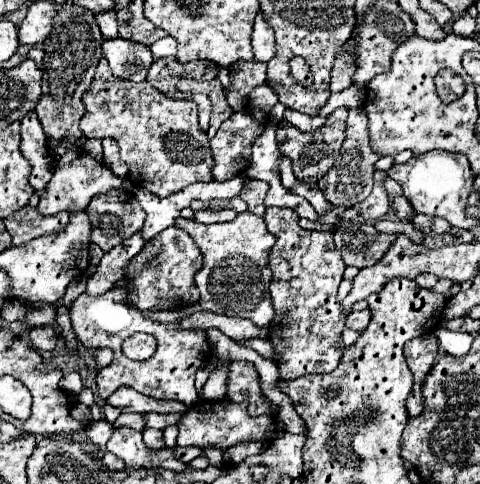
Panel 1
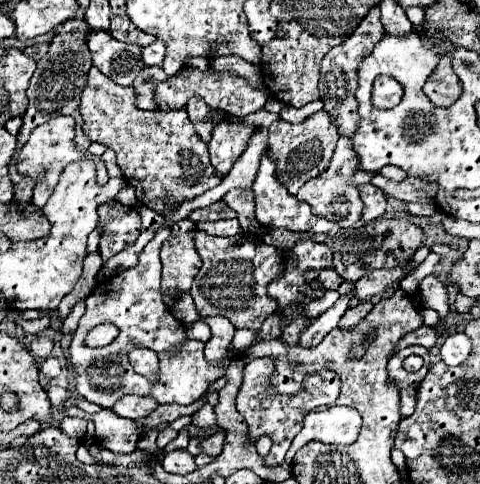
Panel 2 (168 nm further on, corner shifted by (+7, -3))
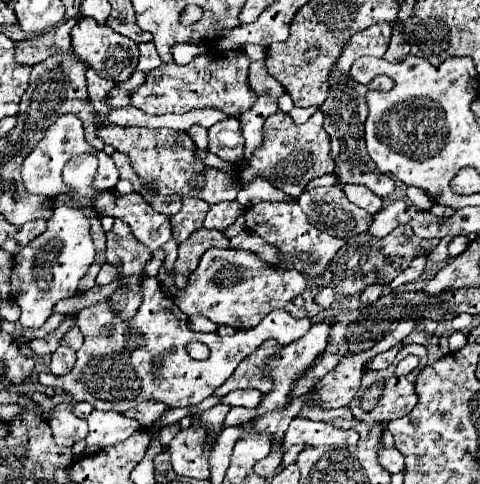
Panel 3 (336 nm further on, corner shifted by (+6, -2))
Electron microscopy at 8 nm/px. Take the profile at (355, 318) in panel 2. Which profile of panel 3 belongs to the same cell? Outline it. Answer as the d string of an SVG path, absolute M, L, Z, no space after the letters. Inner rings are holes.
M372 284L372 286L368 286L368 288L360 294L360 302L362 302L362 304L372 304L372 302L376 302L376 300L380 298L380 294L382 294L382 286L380 286L380 284Z

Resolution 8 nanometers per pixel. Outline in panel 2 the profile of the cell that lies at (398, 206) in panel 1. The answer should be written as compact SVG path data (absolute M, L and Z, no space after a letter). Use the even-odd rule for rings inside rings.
M379 219L359 229L345 229L333 243L333 269L341 275L341 279L355 283L357 279L369 275L369 271L395 267L401 259L411 259L421 247L423 237L423 229L413 225L409 219Z

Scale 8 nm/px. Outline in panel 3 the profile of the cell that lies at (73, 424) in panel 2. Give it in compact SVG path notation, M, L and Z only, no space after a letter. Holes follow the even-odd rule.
M144 278L140 284L140 292L142 304L130 320L122 320L110 308L110 298L80 310L76 314L76 324L84 334L84 344L76 352L78 358L72 372L60 377L53 377L46 372L38 375L41 385L57 385L72 394L70 401L60 403L54 408L50 419L54 440L60 446L72 446L86 438L88 424L72 411L72 407L78 402L90 402L98 410L114 412L126 412L128 408L134 408L138 402L144 400L158 400L170 408L198 404L208 398L214 388L218 388L226 378L230 378L238 362L252 354L264 340L274 338L280 344L290 344L304 336L312 326L312 320L308 316L294 318L284 310L272 310L258 326L250 330L238 330L234 336L222 338L215 332L192 332L188 328L188 316L182 314L174 300L162 294L156 278ZM106 326L114 326L114 332L110 336L102 334ZM190 340L204 342L210 348L210 356L206 360L190 358L186 350ZM156 360L160 360L160 364L156 364Z

